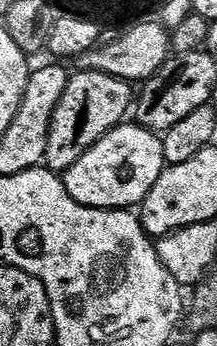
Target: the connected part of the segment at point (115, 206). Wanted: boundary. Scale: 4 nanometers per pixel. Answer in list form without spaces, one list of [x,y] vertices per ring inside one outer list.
[[[124,124],[114,126],[108,134],[101,136],[101,140],[97,140],[97,144],[93,144],[93,148],[89,148],[89,152],[85,152],[85,156],[81,156],[81,160],[77,160],[77,164],[73,164],[73,168],[65,171],[61,177],[69,196],[73,196],[77,204],[98,210],[127,210],[143,203],[164,168],[162,137],[156,131],[147,130],[138,124]]]

